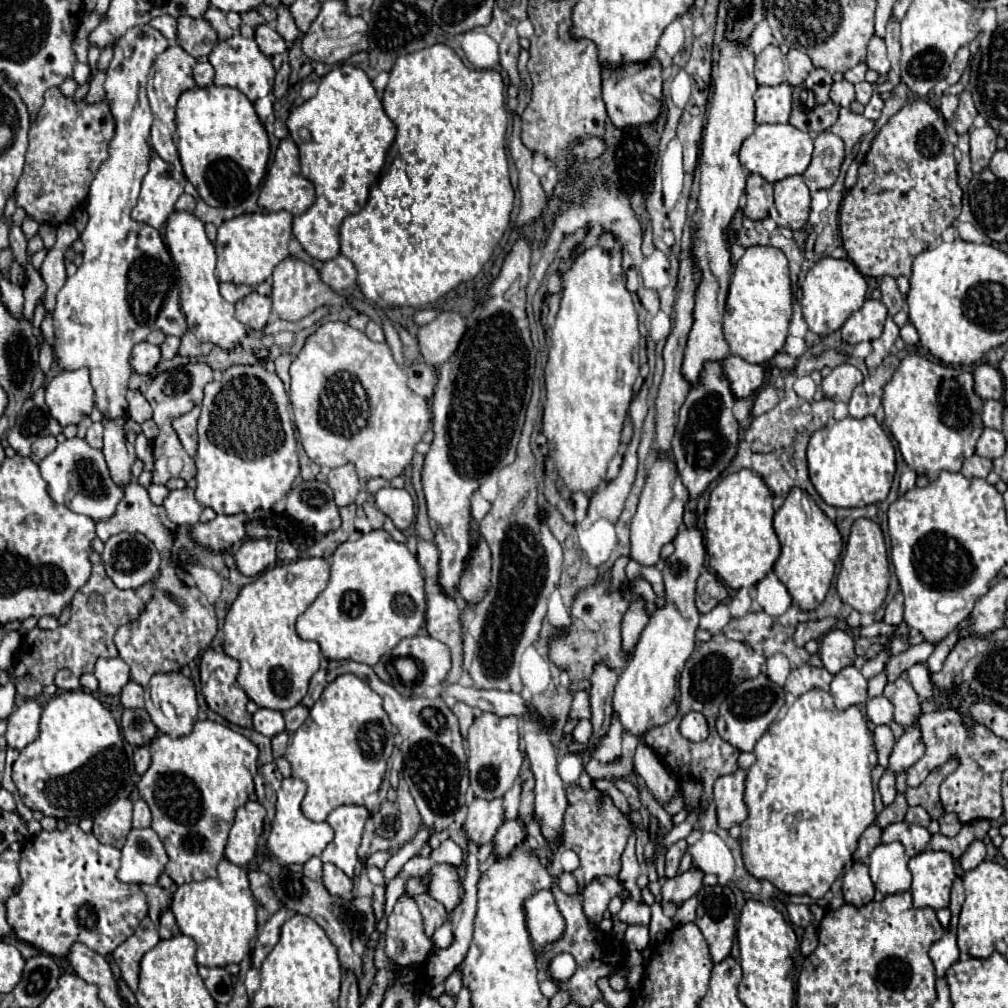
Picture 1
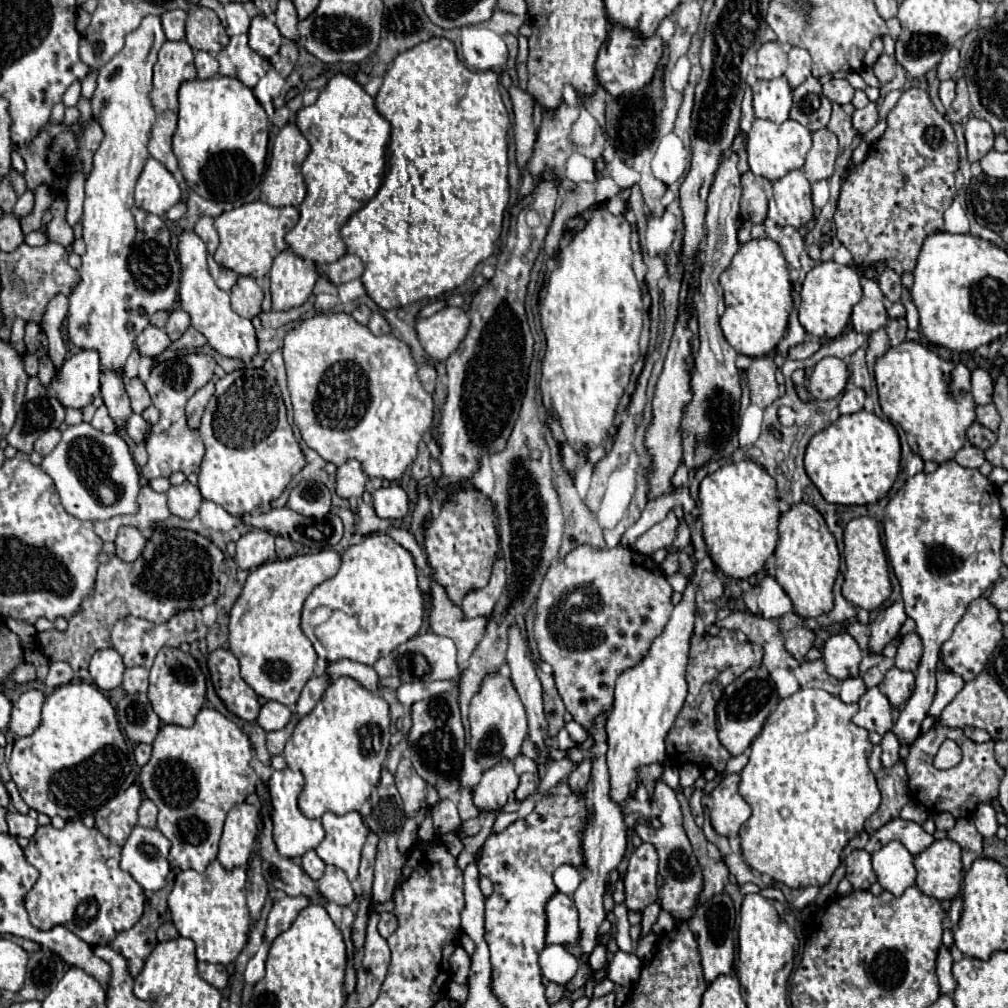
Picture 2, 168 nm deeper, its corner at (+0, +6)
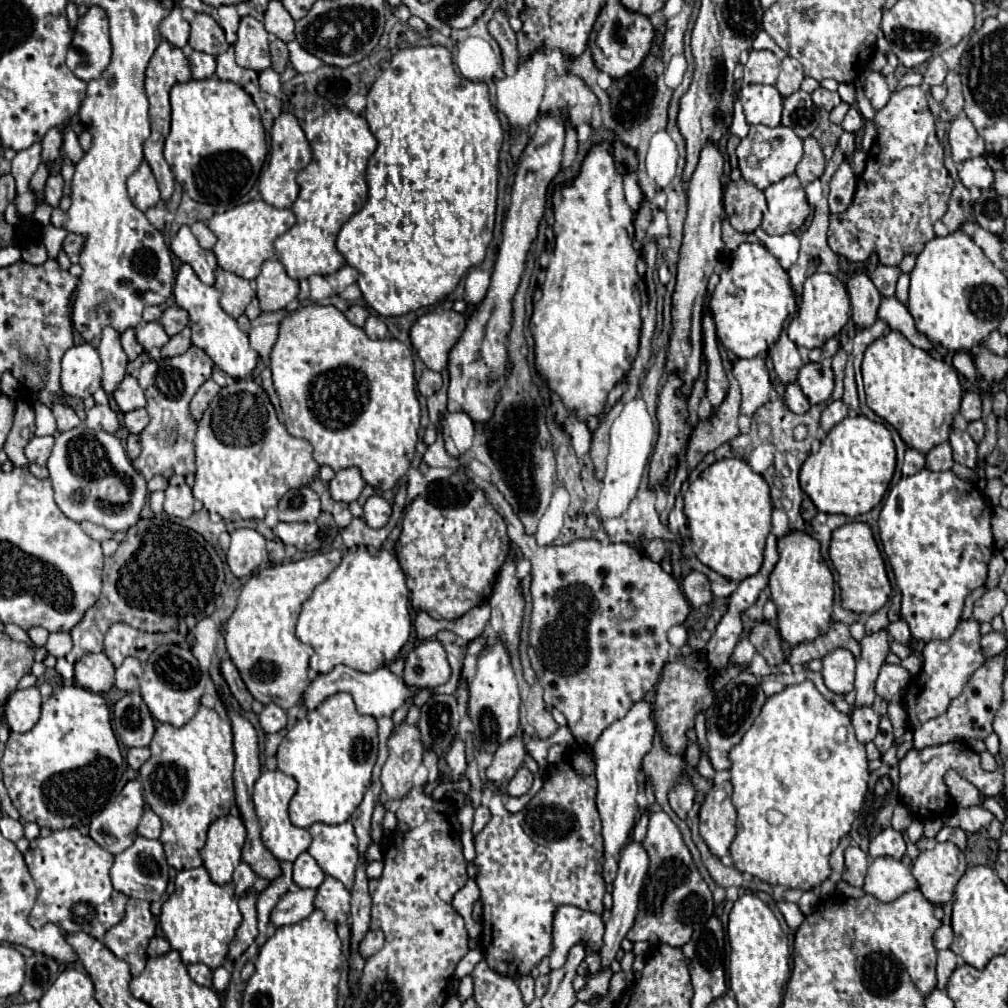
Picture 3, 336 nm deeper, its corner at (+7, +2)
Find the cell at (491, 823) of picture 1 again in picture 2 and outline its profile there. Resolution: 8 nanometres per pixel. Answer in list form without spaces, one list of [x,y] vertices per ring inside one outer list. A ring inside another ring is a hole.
[[[503,759],[503,763],[497,763],[495,767],[491,767],[491,771],[483,773],[481,783],[473,793],[473,801],[481,811],[499,811],[517,789],[517,783],[519,777],[513,769],[513,761]]]

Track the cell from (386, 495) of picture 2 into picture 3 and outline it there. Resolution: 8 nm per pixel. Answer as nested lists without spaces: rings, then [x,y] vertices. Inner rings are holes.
[[[372,495],[364,503],[364,519],[374,529],[384,527],[388,523],[390,515],[392,515],[392,505],[382,495]]]

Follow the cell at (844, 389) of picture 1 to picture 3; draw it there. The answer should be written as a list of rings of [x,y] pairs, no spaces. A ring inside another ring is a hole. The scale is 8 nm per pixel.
[[[806,363],[798,373],[798,385],[808,397],[810,405],[830,399],[834,389],[834,373],[828,363]]]

